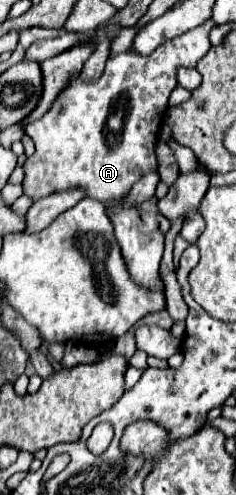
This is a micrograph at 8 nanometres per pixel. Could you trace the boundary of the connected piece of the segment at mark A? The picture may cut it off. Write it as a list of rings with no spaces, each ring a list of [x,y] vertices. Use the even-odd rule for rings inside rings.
[[[206,23],[196,31],[184,33],[160,45],[156,51],[152,51],[152,55],[138,55],[134,51],[118,53],[106,61],[106,69],[98,79],[82,79],[80,73],[70,77],[68,85],[54,99],[54,105],[50,107],[50,111],[42,119],[26,127],[26,135],[34,141],[36,151],[23,165],[26,171],[26,177],[22,183],[24,193],[36,201],[38,197],[46,197],[46,193],[66,191],[70,187],[82,187],[88,193],[88,197],[98,199],[102,203],[110,203],[110,201],[122,199],[144,173],[148,173],[150,169],[156,169],[158,163],[156,163],[154,149],[158,143],[158,129],[165,121],[170,93],[176,87],[176,71],[180,67],[196,67],[198,59],[202,59],[208,53],[210,25],[212,23]],[[110,115],[120,115],[122,119],[120,131],[114,133],[116,135],[114,145],[108,145]]]

